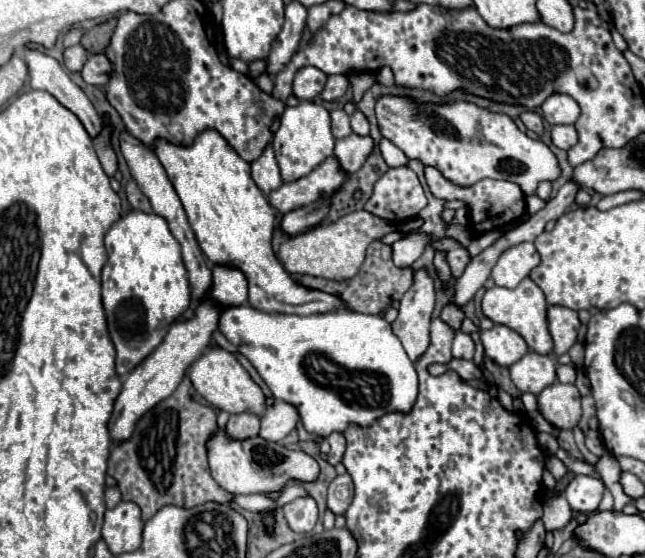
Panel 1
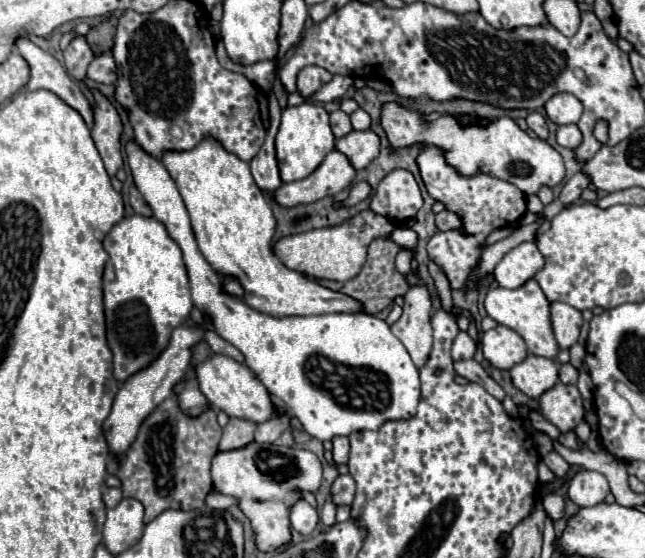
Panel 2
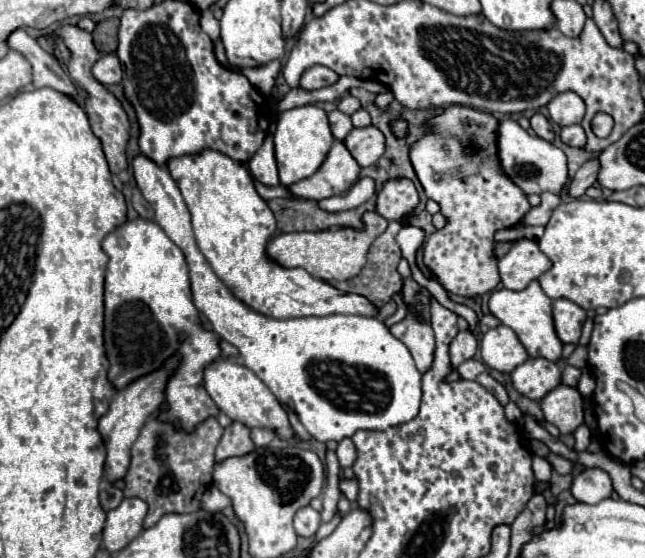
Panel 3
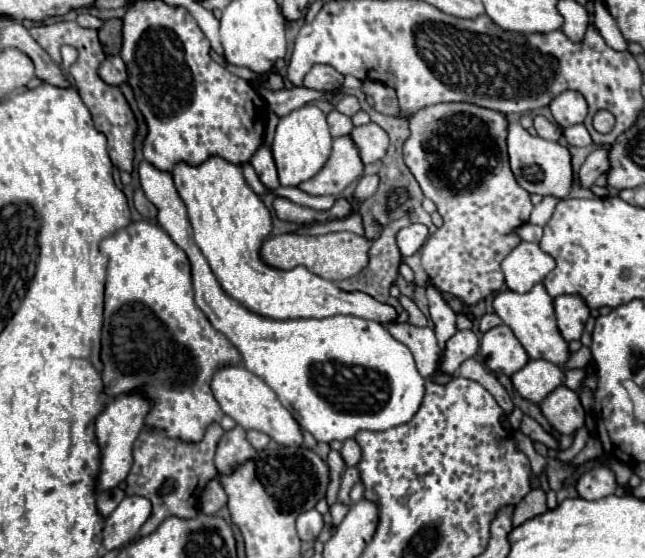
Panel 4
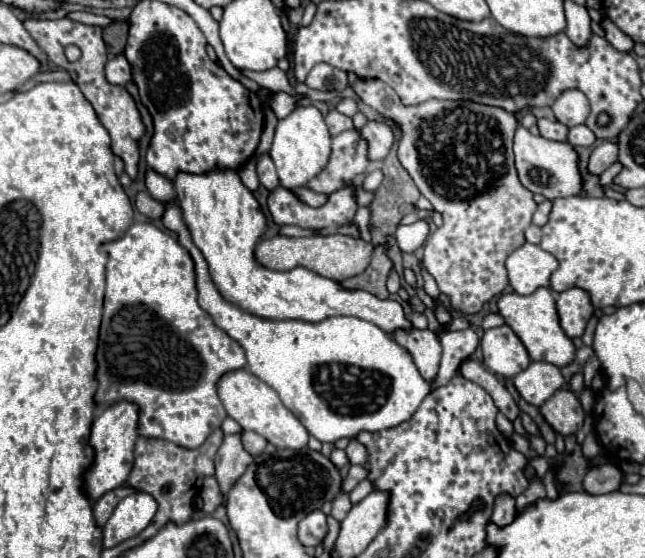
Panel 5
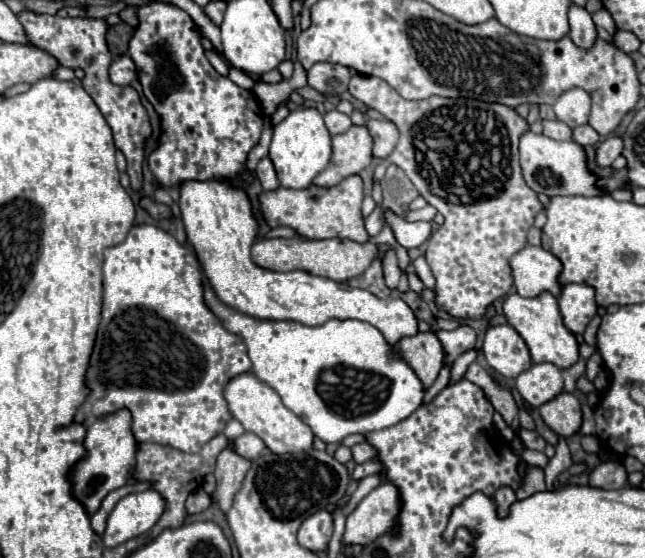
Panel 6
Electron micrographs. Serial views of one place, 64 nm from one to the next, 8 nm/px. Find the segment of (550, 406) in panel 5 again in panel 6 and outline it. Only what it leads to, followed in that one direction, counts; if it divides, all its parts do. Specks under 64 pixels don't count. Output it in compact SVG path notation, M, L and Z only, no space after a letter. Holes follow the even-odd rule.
M562 392L560 396L542 404L540 416L546 422L546 426L562 438L570 438L572 434L576 434L582 424L580 402L574 394L568 392Z

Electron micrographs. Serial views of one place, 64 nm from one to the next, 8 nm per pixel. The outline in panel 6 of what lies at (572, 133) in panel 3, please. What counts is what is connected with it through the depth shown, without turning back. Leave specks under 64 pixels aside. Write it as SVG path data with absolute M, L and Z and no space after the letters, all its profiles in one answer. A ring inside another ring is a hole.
M584 124L580 128L574 128L574 142L582 144L582 146L586 146L586 144L598 144L600 142L600 134L592 126Z

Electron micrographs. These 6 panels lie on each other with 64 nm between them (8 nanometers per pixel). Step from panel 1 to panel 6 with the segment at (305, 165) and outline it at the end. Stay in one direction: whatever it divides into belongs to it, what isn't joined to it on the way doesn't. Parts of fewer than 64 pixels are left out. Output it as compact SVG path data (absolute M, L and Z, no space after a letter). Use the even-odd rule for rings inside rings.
M298 108L290 112L280 124L274 126L272 144L270 144L270 160L276 168L278 180L284 188L306 188L312 180L328 166L332 148L330 148L330 132L324 126L322 114L316 108Z

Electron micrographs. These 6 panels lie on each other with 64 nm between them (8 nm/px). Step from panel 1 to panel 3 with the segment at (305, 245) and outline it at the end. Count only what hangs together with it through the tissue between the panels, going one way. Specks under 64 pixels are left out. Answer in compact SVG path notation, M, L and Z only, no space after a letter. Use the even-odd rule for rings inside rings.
M366 212L363 215L364 230L354 228L338 228L338 230L324 230L324 232L298 232L298 234L280 234L272 238L266 246L268 258L284 268L304 268L314 278L326 282L340 282L354 278L362 266L366 264L366 252L376 236L384 232L388 220L384 220L377 212Z

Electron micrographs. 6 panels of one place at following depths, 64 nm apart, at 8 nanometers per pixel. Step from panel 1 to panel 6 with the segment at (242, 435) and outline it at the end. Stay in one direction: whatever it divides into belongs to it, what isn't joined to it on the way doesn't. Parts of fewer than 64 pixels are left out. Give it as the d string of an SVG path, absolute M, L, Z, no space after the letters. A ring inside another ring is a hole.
M228 446L220 452L218 464L214 470L216 476L216 490L214 490L214 502L220 506L224 514L228 514L236 492L242 488L242 480L246 472L250 470L250 462L242 456L234 454L234 448Z

